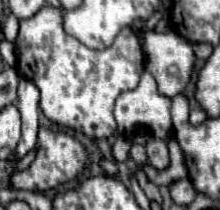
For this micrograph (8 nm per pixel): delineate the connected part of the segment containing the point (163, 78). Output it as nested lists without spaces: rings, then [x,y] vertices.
[[[142,31],[142,49],[146,55],[146,71],[158,81],[158,89],[166,97],[174,97],[186,89],[194,69],[194,49],[178,33]]]

